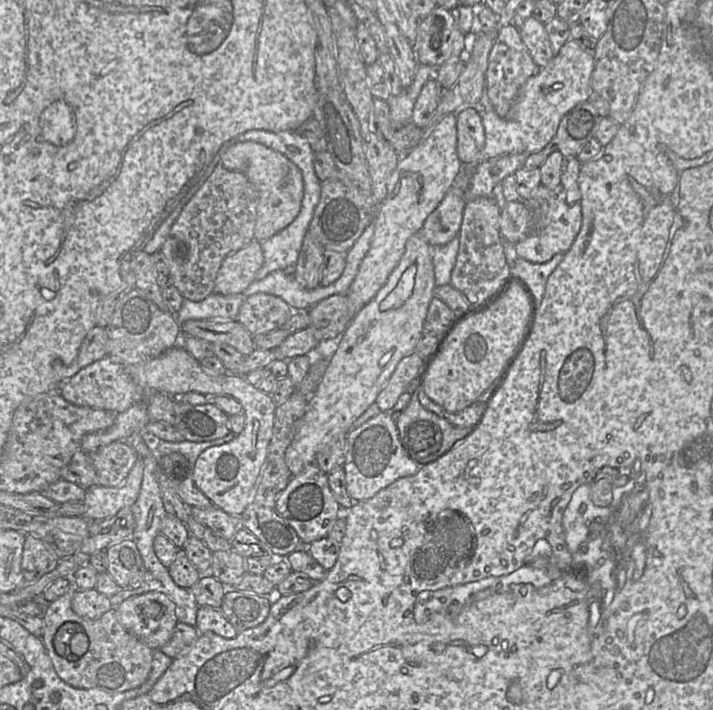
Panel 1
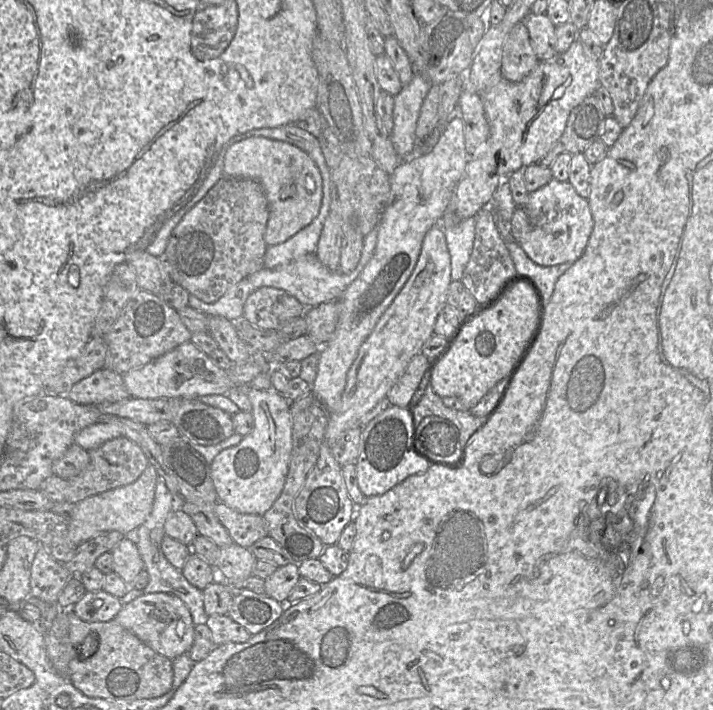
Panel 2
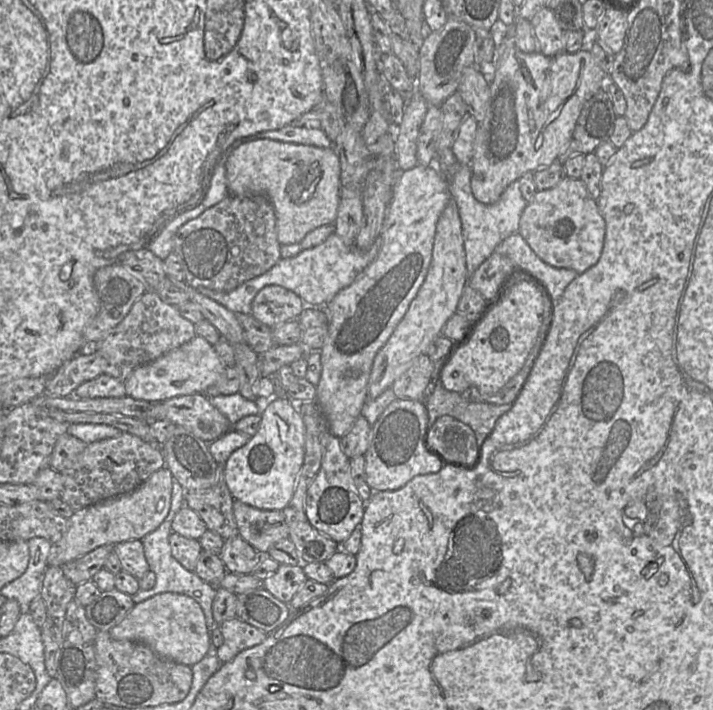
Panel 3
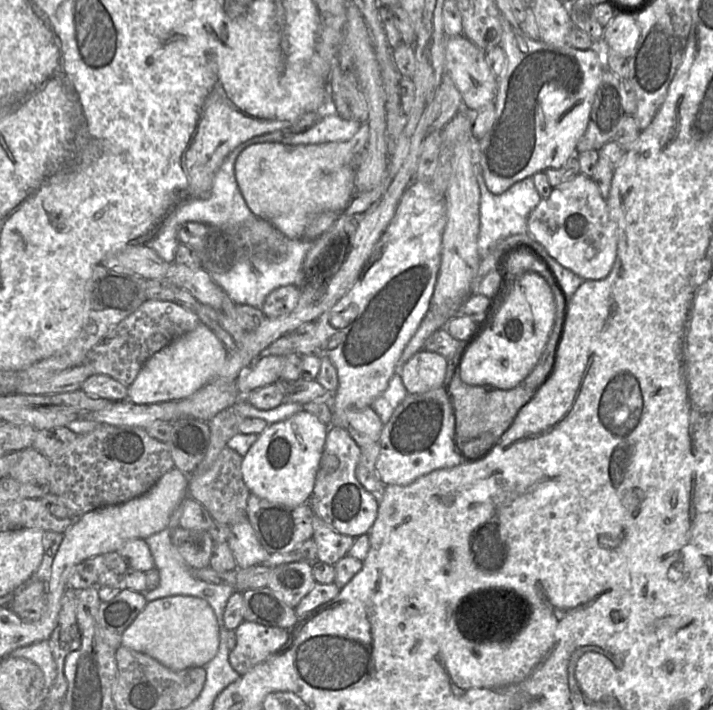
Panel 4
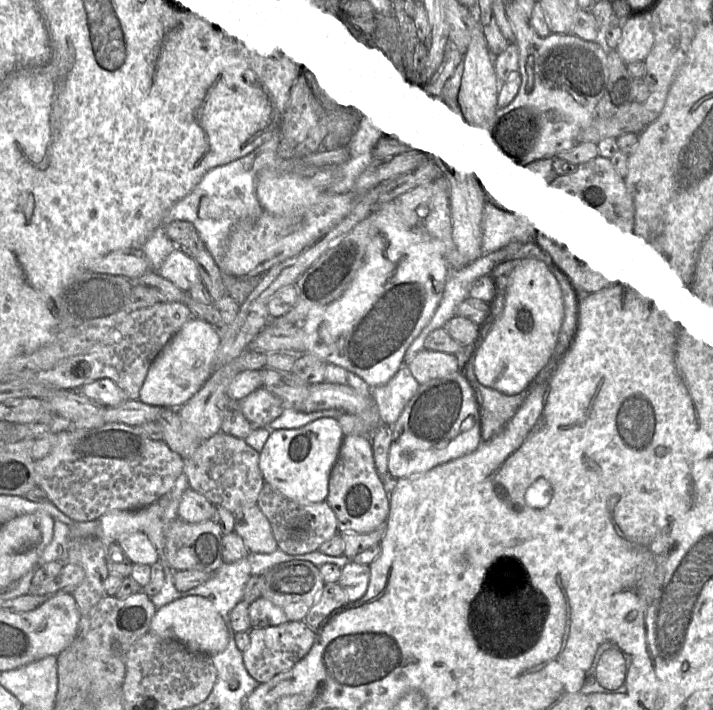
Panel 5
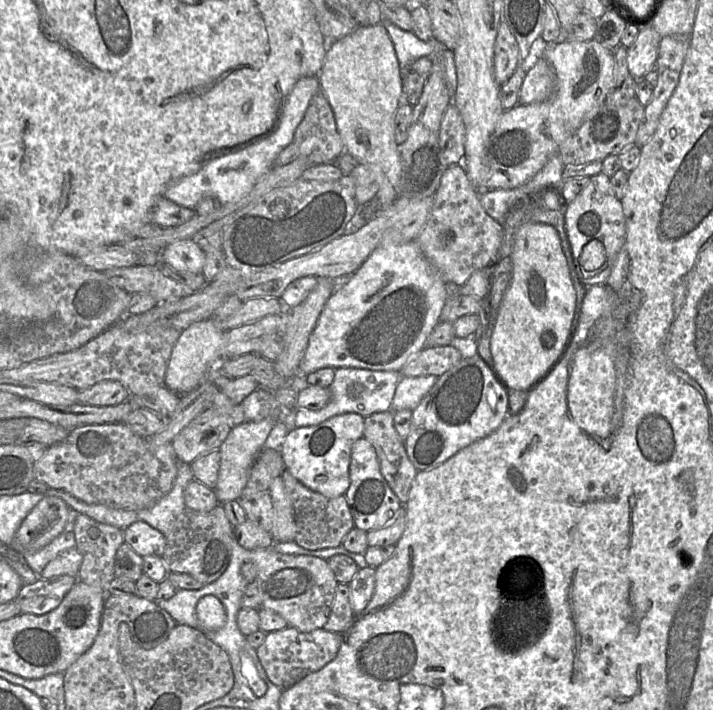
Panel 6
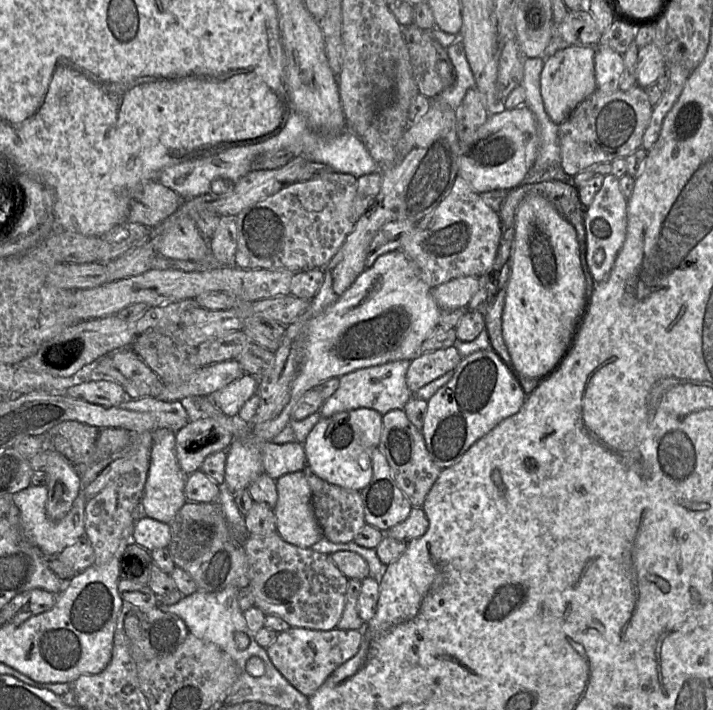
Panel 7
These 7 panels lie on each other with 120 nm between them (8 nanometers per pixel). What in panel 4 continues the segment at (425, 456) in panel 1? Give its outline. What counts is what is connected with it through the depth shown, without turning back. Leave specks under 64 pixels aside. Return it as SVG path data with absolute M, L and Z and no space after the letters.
M559 288L556 292L557 296L559 296L558 311L555 314L554 326L547 345L536 366L518 386L510 390L501 390L468 385L460 379L458 366L453 378L445 385L455 414L456 445L464 457L473 458L482 455L486 451L490 451L510 427L519 410L531 400L537 389L551 374L557 348L564 331L568 314L567 298L569 298L562 288Z

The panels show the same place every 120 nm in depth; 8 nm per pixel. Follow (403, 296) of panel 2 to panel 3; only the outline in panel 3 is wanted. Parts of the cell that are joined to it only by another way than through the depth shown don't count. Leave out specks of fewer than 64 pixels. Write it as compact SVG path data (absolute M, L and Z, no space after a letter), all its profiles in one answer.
M450 201L437 222L432 259L426 278L405 316L373 361L367 400L374 400L390 388L418 356L427 353L430 343L441 335L447 320L456 313L468 280L462 223L456 204Z

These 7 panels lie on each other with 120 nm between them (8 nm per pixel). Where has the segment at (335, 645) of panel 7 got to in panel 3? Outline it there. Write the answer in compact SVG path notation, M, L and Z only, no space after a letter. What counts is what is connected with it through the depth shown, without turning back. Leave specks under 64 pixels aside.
M236 617L222 622L218 628L224 641L216 655L222 663L231 661L239 652L260 644L267 637L267 633Z

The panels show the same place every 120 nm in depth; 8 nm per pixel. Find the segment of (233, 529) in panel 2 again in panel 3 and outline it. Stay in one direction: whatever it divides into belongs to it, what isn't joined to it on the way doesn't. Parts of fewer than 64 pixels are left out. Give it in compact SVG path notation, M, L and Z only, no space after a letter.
M235 500L233 514L238 535L265 556L277 541L288 538L288 526L282 510L261 510Z

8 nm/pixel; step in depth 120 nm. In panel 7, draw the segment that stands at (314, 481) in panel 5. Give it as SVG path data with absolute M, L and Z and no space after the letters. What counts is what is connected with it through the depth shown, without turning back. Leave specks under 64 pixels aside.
M370 408L339 412L321 419L303 442L307 467L321 479L340 487L361 491L373 474L372 453L378 448L383 415Z

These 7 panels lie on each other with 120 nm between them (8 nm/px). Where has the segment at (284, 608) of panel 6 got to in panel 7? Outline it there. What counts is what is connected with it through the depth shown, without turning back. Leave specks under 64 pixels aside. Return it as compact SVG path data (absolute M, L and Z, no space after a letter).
M277 531L266 536L248 536L244 551L250 567L249 587L254 595L254 606L265 615L281 617L291 627L337 628L349 579L335 565L331 555L290 544Z

